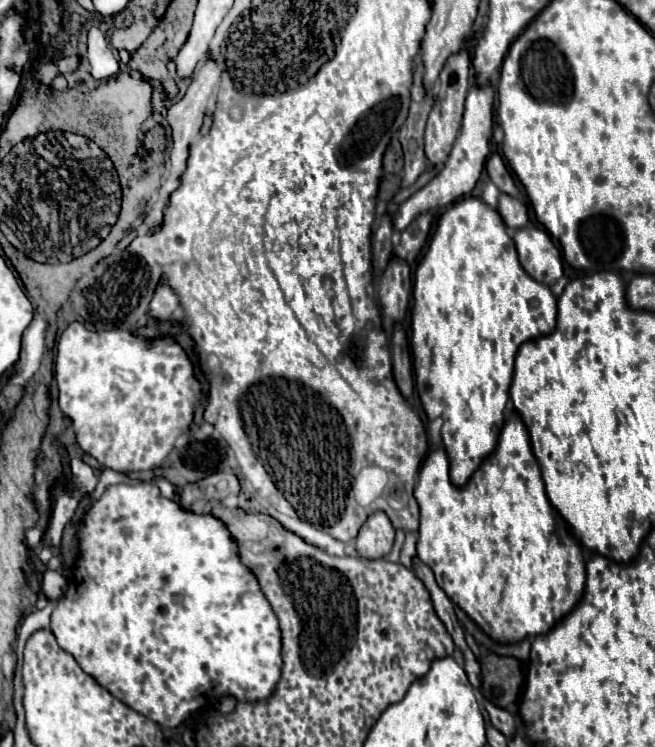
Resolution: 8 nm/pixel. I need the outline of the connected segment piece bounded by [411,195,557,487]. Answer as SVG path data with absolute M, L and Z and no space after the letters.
M463 197L457 203L453 203L439 219L429 243L427 253L423 255L423 261L419 263L417 271L415 271L415 283L413 283L413 313L411 313L411 349L413 349L413 365L415 365L415 383L417 383L417 391L419 391L419 399L423 403L423 409L427 413L429 419L441 417L443 419L443 427L441 427L441 437L443 437L443 445L449 457L449 473L451 473L451 481L455 485L465 485L467 479L471 477L471 473L481 465L483 457L487 457L495 445L497 445L497 437L499 431L505 423L505 405L509 401L509 385L511 385L511 377L513 377L513 361L515 361L515 353L519 349L521 343L535 339L539 335L547 335L549 331L553 331L553 323L557 319L557 299L551 293L551 289L539 281L535 281L533 277L529 277L519 259L517 259L517 249L513 239L507 235L505 223L499 215L497 209L489 207L487 203L483 203L479 197Z

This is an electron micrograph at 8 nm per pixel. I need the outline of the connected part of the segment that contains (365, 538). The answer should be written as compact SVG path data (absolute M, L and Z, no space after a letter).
M375 511L361 525L357 535L357 553L365 559L379 559L393 547L395 529L383 511Z

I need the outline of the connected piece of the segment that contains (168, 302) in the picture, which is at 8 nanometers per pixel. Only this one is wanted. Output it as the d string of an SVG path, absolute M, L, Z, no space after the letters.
M159 285L157 291L155 291L155 297L153 297L151 305L149 305L147 315L151 319L155 319L157 323L169 321L173 317L173 313L175 313L177 305L179 305L179 301L177 301L175 293L167 285Z

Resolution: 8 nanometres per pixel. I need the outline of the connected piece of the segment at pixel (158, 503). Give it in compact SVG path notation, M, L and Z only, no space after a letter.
M153 483L111 485L105 491L105 495L99 501L95 501L89 513L85 515L85 525L79 531L79 553L81 553L81 559L77 563L77 569L73 571L71 585L53 609L51 631L55 633L57 643L75 657L75 661L81 665L85 673L93 675L107 691L111 691L117 699L121 699L133 711L149 717L151 721L163 727L177 727L193 711L205 707L209 703L211 693L219 697L221 693L227 691L235 695L239 701L257 701L273 693L275 683L279 681L279 675L281 675L281 665L283 665L279 621L269 601L261 593L255 575L239 561L235 553L235 545L231 543L229 533L219 519L215 519L209 513L193 515L189 511L183 511L179 503L171 499L163 499L159 495L157 485Z

